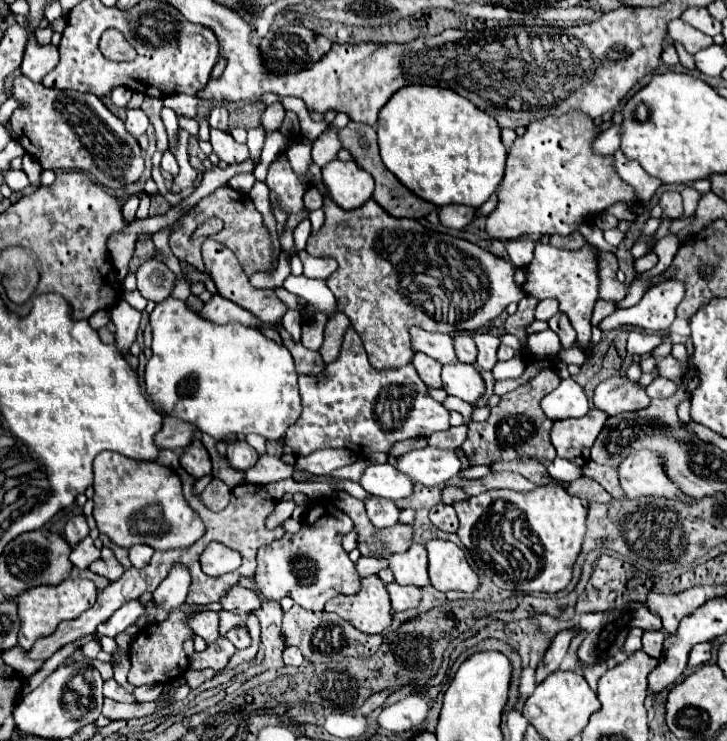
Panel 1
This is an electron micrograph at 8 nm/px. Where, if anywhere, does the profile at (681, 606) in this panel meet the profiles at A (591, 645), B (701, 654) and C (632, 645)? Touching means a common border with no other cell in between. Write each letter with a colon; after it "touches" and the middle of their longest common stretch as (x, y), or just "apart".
A: touches (656, 615)
B: apart
C: apart

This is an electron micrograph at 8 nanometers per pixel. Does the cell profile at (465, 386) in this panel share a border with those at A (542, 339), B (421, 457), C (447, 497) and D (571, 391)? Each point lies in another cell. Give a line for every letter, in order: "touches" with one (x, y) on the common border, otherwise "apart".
A: apart
B: apart
C: apart
D: apart

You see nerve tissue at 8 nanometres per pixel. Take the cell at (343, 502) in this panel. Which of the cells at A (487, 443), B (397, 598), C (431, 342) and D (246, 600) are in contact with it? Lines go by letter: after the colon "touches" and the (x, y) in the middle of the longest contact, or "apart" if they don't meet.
A: apart
B: apart
C: apart
D: apart

